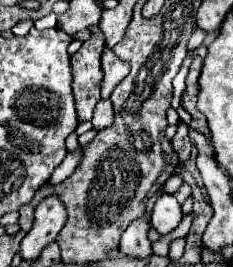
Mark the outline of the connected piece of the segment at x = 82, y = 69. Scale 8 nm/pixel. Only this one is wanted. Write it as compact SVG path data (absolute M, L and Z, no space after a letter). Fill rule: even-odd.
M95 26L91 30L91 38L83 42L81 50L73 54L71 68L73 68L73 96L79 120L91 120L93 108L99 102L99 84L101 84L101 52L105 48L105 38L101 30Z

